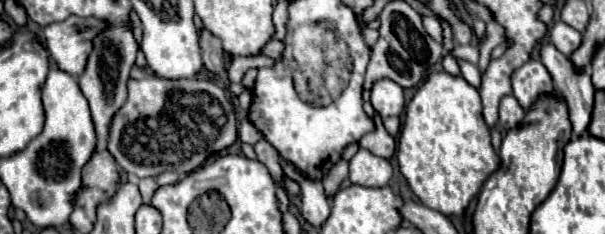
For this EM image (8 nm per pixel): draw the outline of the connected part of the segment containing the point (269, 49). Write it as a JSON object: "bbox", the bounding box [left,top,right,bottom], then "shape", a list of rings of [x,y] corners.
{"bbox":[262,40,284,60],"shape":[[[270,40],[270,42],[264,46],[264,52],[262,52],[262,54],[278,60],[278,58],[282,56],[282,48],[284,48],[284,42],[282,42],[282,40]]]}

